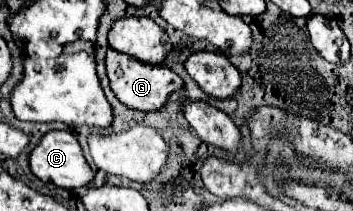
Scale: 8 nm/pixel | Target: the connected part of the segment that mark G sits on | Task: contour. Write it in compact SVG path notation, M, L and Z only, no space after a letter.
M108 48L108 52L106 52L106 72L108 72L110 88L116 94L116 98L132 110L142 110L142 112L160 110L166 104L168 96L182 88L180 76L176 72L172 72L170 68L142 62L130 54L122 54L112 48Z

